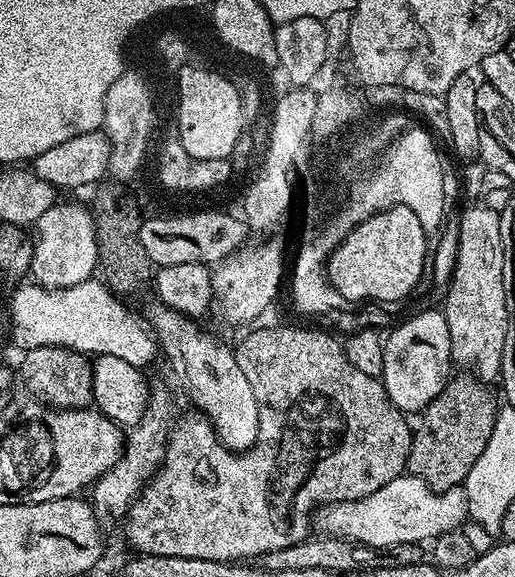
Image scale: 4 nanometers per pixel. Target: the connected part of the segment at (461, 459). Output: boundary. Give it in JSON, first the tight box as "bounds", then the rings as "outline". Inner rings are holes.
{"bounds":[407,378,498,489],"outline":[[[453,378],[445,382],[440,396],[426,409],[428,431],[432,435],[417,434],[412,441],[407,470],[413,475],[423,476],[440,489],[463,484],[474,461],[482,457],[498,414],[498,407],[488,396],[489,388],[483,382],[469,378]]]}

